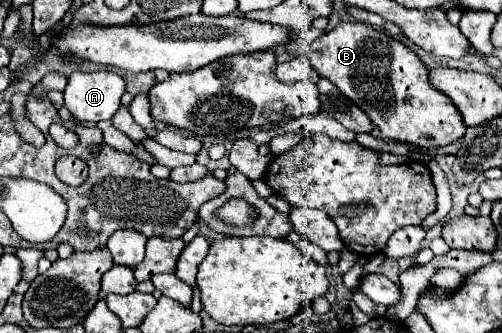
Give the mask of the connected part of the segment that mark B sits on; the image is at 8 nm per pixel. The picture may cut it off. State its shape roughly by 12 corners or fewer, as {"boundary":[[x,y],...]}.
{"boundary":[[345,22],[315,72],[381,138],[431,150],[467,126],[403,42]]}

